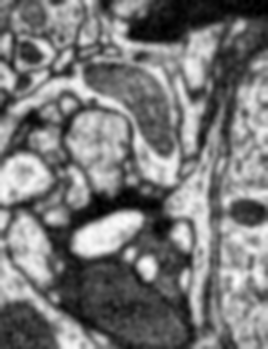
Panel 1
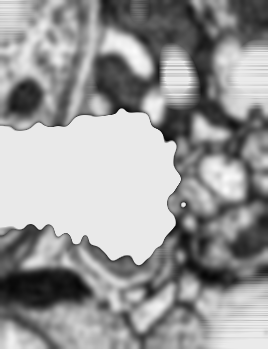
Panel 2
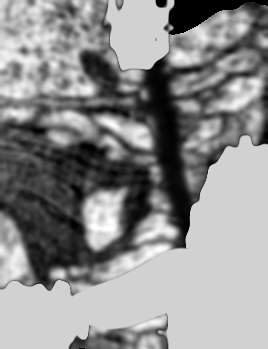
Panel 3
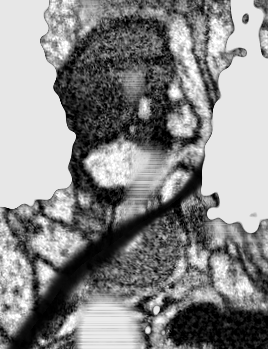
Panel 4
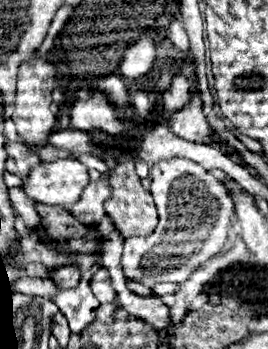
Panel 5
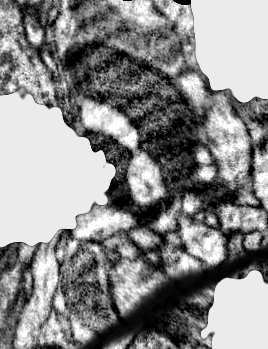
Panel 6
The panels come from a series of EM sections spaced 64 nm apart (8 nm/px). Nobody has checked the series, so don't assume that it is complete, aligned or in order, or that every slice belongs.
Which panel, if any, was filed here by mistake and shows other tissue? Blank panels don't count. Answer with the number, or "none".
none

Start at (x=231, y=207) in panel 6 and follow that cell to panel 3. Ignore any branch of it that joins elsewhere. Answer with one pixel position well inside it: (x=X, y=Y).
(x=150, y=348)

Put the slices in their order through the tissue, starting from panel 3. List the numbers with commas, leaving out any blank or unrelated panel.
3, 4, 1, 5, 2, 6

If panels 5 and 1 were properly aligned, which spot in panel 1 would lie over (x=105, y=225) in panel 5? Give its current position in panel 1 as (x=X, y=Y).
(x=64, y=121)

